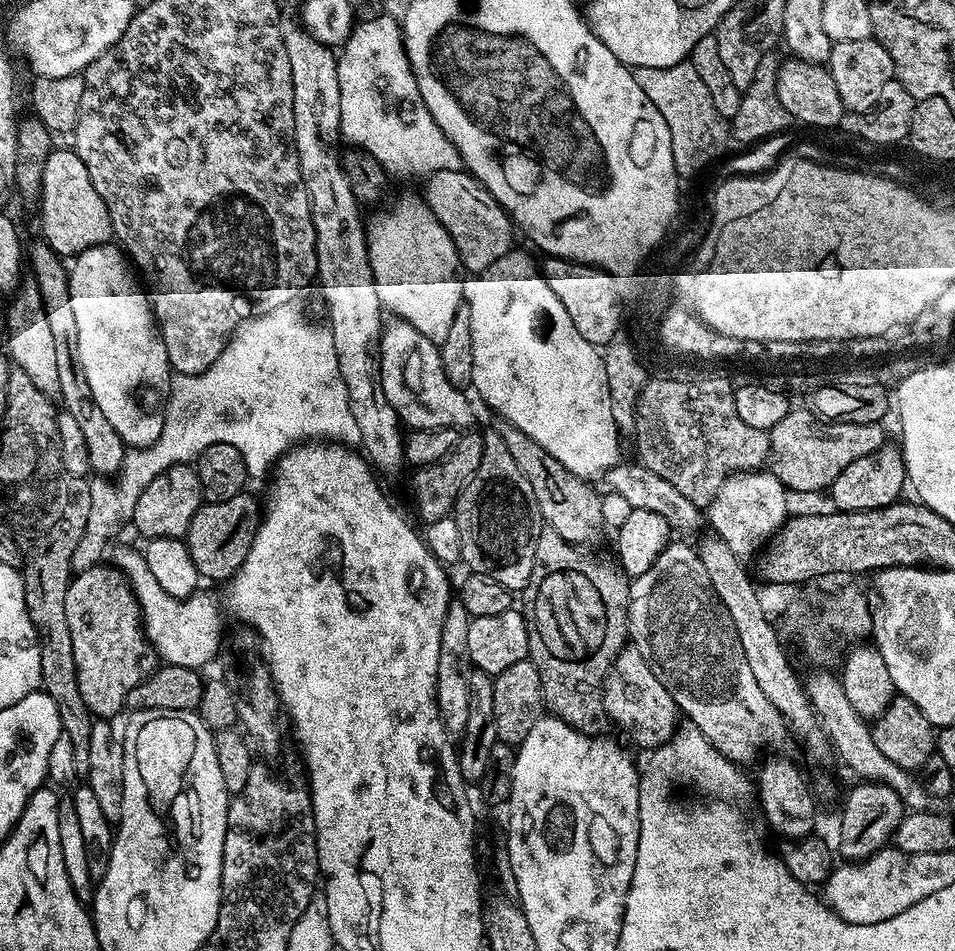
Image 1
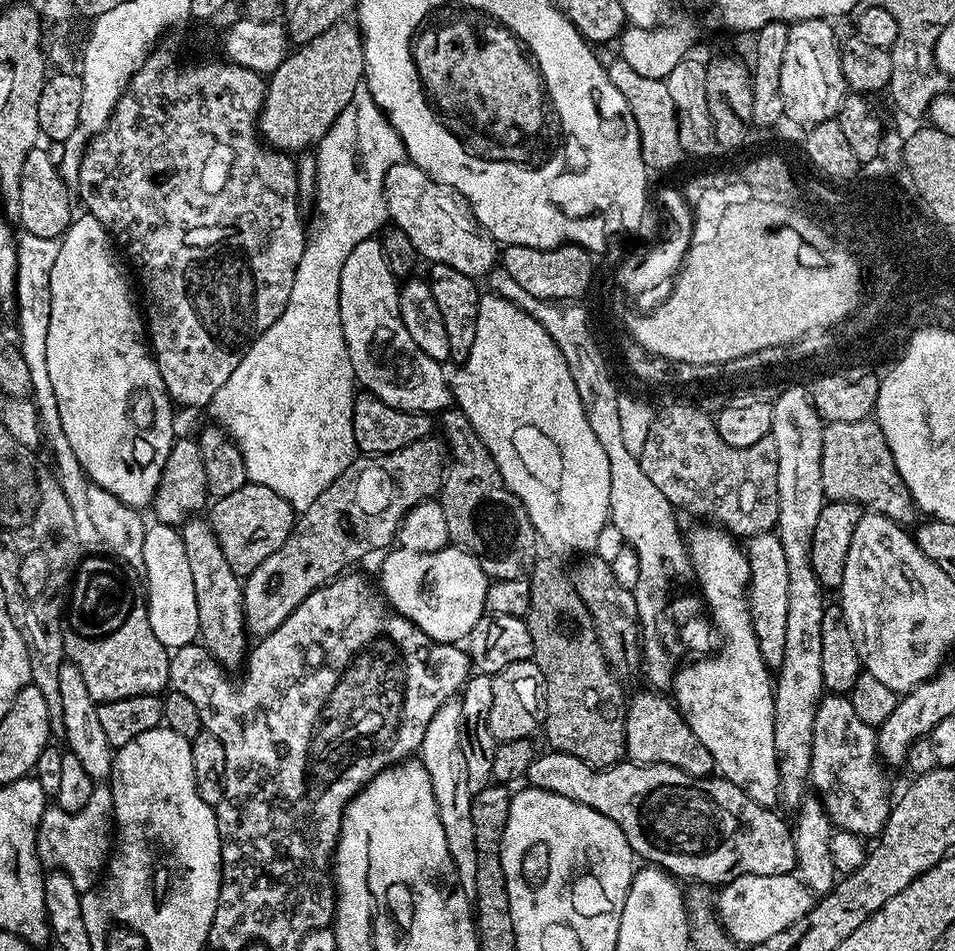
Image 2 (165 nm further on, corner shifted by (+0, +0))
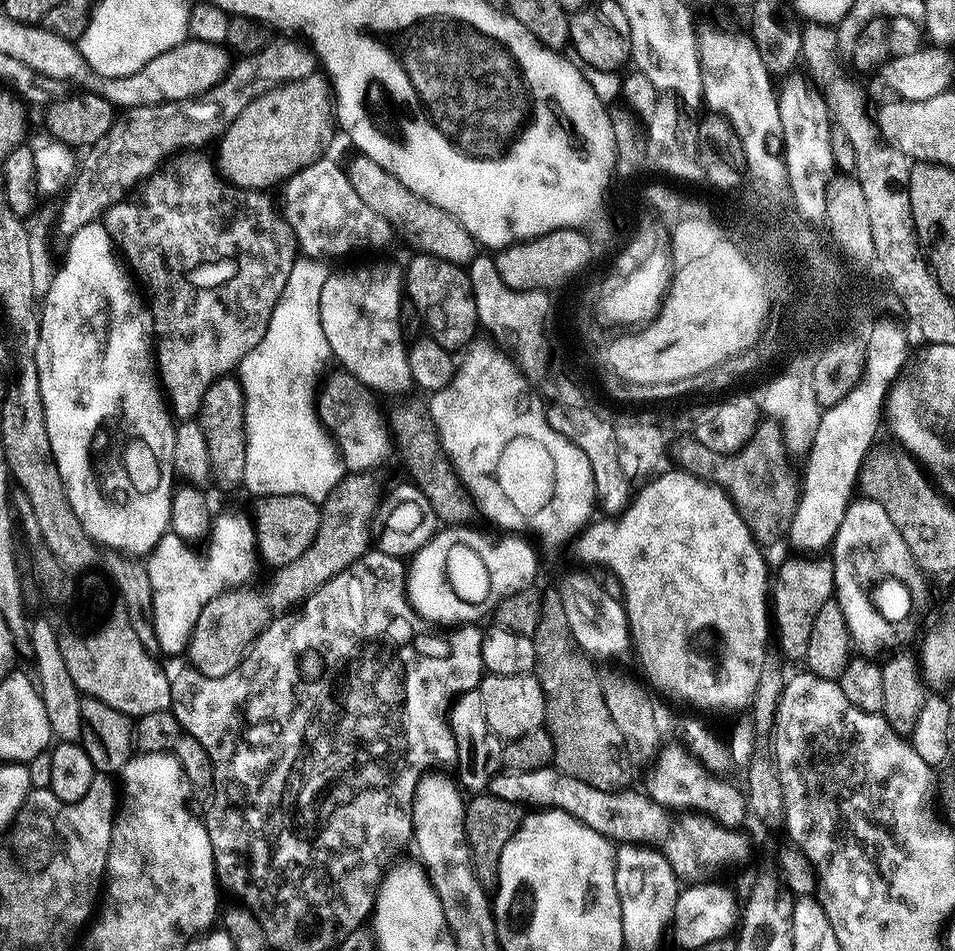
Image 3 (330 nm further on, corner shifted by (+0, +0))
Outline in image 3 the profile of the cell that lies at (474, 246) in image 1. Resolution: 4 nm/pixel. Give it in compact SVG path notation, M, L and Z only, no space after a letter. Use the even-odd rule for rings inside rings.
M359 154L353 157L353 160L346 164L346 171L350 185L354 186L355 193L366 202L367 206L386 218L397 233L405 232L416 241L421 253L446 258L461 266L471 264L478 255L478 245L472 235L453 216L446 214L446 210L431 204L426 198L414 194L414 190L402 186L402 182L398 182L394 174L382 170L378 162Z

